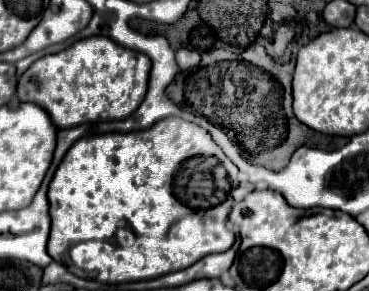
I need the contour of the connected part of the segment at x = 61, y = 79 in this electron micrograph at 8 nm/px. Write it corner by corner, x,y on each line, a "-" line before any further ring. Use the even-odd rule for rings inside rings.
89,36
73,46
43,56
21,78
17,98
47,110
57,128
73,128
85,122
125,120
139,108
147,92
151,60
143,52
123,48
107,36

